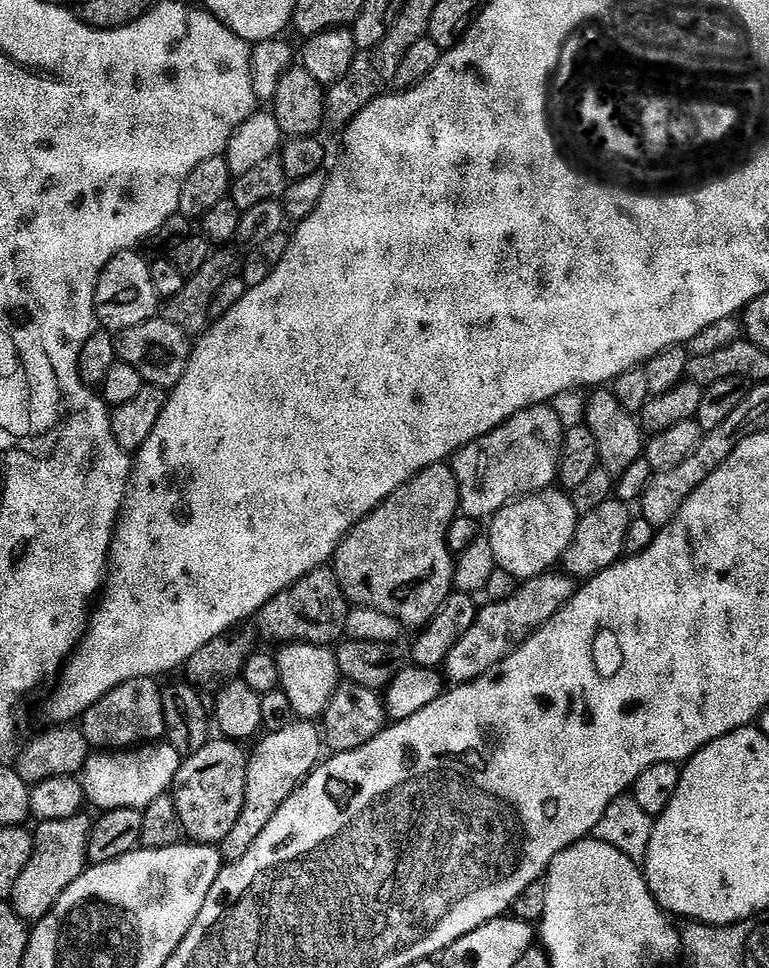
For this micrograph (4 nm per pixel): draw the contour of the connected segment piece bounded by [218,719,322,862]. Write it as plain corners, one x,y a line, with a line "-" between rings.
297,719
290,726
286,726
286,730
278,730
261,735
255,741
256,749
251,749
248,758
248,773
246,774
246,798
242,806
242,814
238,814
238,822
234,822
234,827
230,829
230,834
226,834
226,838
219,844
220,855
225,861
235,862
241,860
250,850
250,846
254,846
258,842
258,838
263,836
264,831
272,826
274,814
278,814
278,810
282,806
282,802
286,802
286,798
290,798
290,794
295,788
299,788
304,783
313,768
321,763
320,748
322,749
322,732
315,723

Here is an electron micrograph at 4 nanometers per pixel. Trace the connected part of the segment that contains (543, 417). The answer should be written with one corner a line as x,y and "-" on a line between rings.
535,404
511,416
501,427
488,435
465,444
451,461
450,467
459,486
461,513
475,520
489,519
507,504
521,496
535,495
551,489
560,474
560,451
564,445
565,426
559,421
558,414
548,404

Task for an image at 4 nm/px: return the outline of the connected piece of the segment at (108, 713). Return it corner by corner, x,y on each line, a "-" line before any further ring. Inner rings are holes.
143,676
114,686
82,717
86,742
96,750
127,750
159,741
165,735
164,693
159,679

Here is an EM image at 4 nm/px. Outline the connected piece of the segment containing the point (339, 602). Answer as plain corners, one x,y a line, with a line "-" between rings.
325,566
315,568
311,574
303,576
297,584
290,585
274,598
270,598
270,602
266,602
266,606
260,608
254,624
263,639
265,636
268,640
277,640
277,645
280,646
286,644
332,646
345,635
344,627
349,607
335,571

